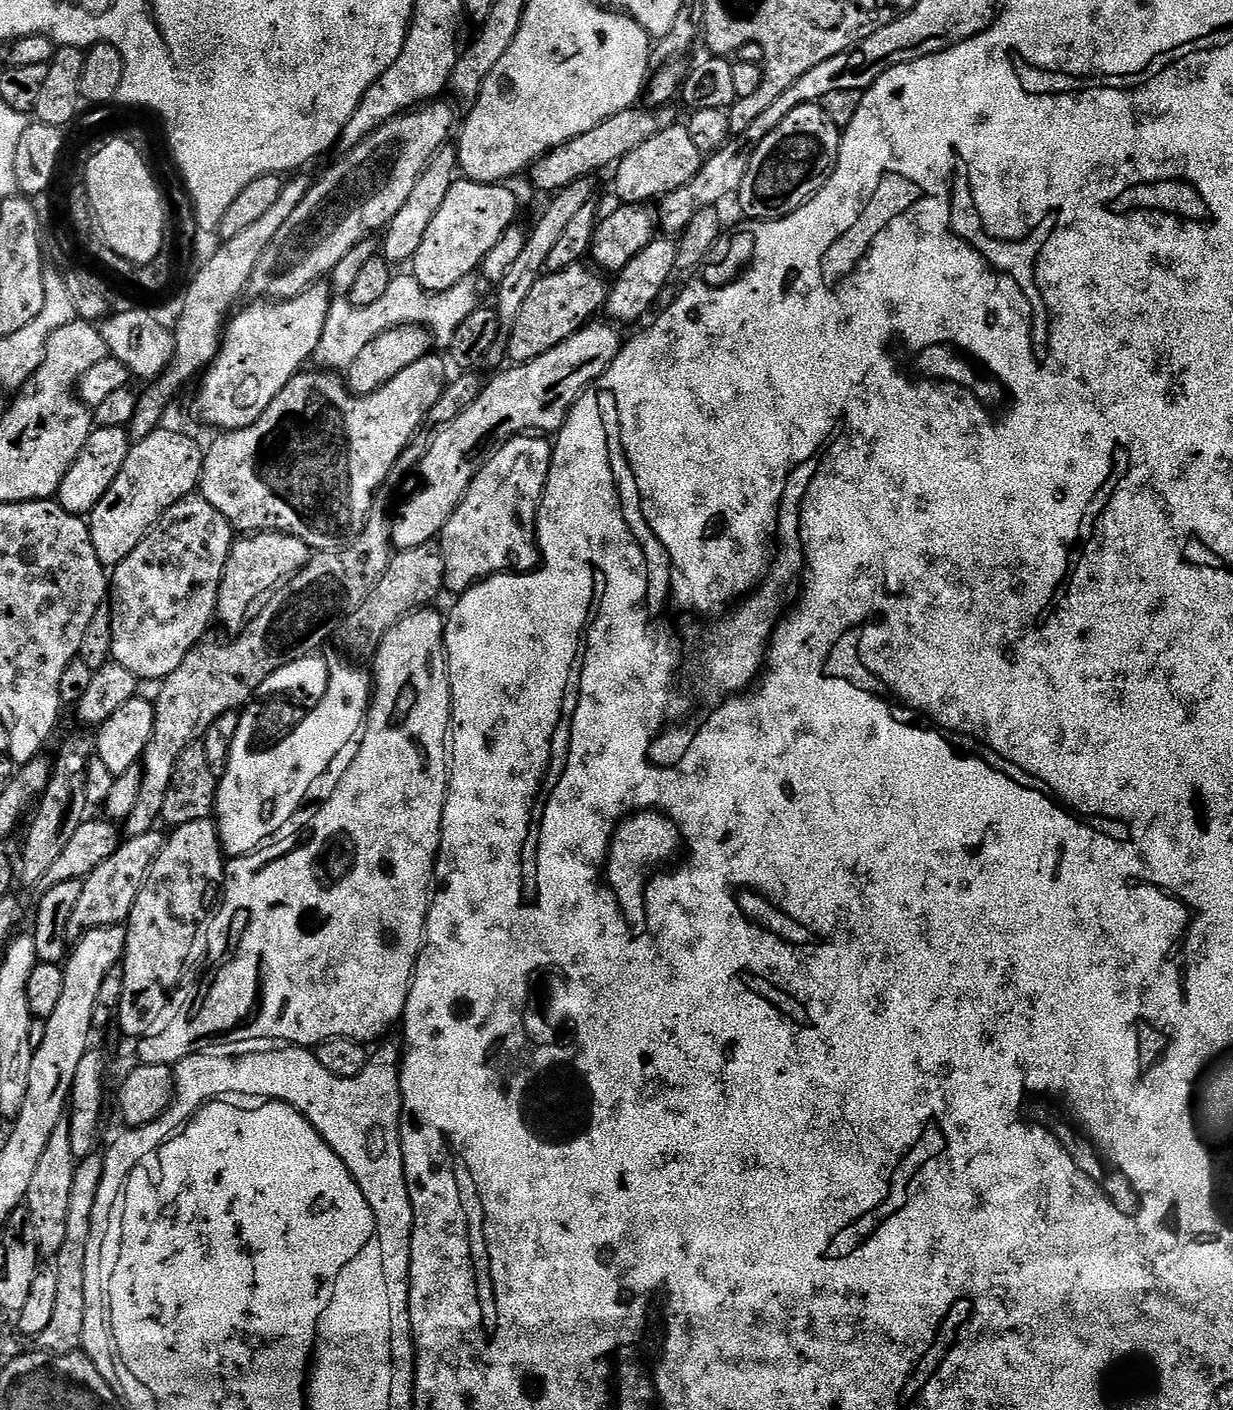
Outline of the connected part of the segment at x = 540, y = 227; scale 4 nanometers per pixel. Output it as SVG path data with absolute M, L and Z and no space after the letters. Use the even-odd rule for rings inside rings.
M592 178L570 182L570 186L566 186L549 199L552 201L549 202L548 209L545 210L540 221L537 222L536 229L531 229L528 232L528 241L526 246L522 246L522 254L518 254L514 266L510 266L510 270L506 270L506 274L495 285L496 301L494 301L494 307L500 319L501 329L507 330L514 326L530 290L534 290L534 282L538 282L540 277L545 275L550 250L554 250L562 230L566 230L566 225L582 211L582 206L586 206L597 195L596 182Z

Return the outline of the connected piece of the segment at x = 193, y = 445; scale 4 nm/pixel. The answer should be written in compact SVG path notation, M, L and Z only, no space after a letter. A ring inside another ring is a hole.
M161 426L154 434L133 443L114 486L106 490L102 502L94 506L87 517L90 542L94 542L94 554L105 569L115 569L138 547L157 524L180 500L193 495L199 489L200 475L204 469L205 449L184 432L167 432Z

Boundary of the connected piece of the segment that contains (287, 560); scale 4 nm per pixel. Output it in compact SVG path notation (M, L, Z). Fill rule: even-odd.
M257 532L244 534L233 543L222 574L216 603L216 620L228 628L240 630L249 619L248 607L263 601L276 591L285 580L301 572L314 555L302 538L294 538L285 532Z

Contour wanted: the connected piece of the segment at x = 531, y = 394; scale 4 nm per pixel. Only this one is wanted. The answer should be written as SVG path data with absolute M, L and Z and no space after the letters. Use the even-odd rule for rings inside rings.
M589 322L576 331L573 336L566 338L554 350L542 354L525 364L518 364L509 367L509 372L500 370L495 373L492 381L485 383L481 387L476 401L454 422L443 425L439 429L440 433L432 436L432 445L426 450L426 458L422 458L418 469L418 476L424 479L424 485L420 492L416 492L400 508L400 513L392 520L392 547L396 550L410 550L414 546L422 546L426 542L436 540L440 531L446 526L446 522L454 514L454 510L462 501L464 495L468 493L469 486L474 482L474 478L482 470L482 466L491 456L500 449L507 440L514 436L525 434L555 434L564 425L564 419L572 411L576 404L576 399L597 380L612 365L614 358L622 347L622 336L615 332L613 325L608 322L596 324Z

